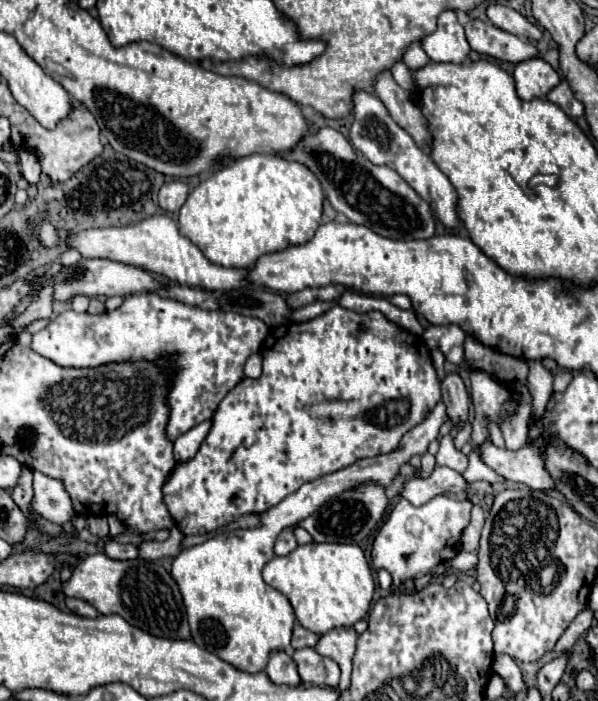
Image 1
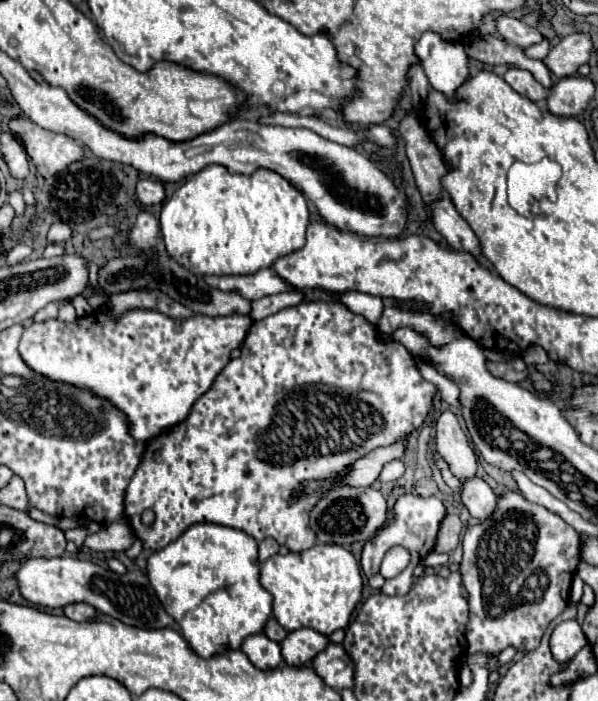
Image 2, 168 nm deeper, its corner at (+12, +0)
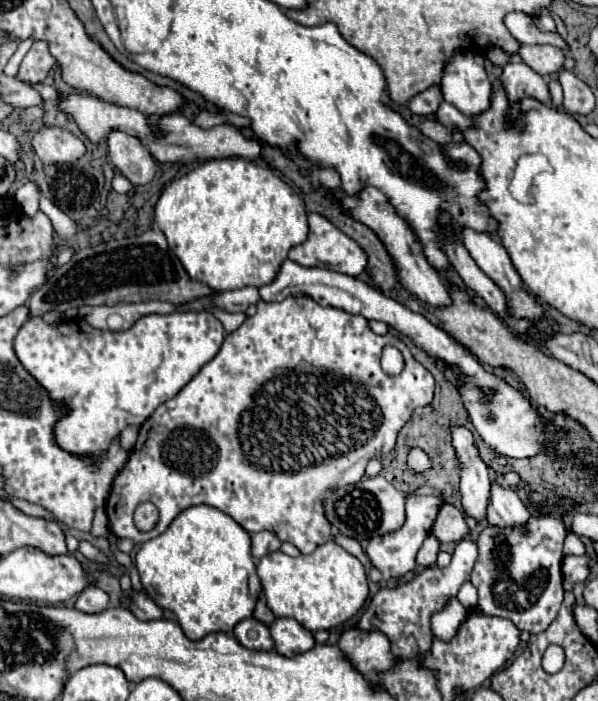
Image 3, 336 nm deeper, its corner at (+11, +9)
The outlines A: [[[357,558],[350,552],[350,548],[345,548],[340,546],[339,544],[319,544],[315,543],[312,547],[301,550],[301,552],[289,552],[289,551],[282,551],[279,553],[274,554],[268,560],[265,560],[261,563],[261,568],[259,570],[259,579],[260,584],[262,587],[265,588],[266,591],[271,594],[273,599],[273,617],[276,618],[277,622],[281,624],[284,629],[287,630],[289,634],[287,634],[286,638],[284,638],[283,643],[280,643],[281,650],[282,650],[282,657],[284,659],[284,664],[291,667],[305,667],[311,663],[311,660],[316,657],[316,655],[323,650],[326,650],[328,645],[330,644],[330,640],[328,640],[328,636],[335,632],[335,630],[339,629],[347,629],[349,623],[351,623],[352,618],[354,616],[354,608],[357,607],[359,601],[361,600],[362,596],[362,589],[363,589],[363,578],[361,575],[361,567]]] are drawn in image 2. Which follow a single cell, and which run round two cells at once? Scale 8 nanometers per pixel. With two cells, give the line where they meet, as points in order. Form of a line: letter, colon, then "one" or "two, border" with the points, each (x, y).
A: two, border (289, 633), (293, 629), (311, 627), (327, 636)

